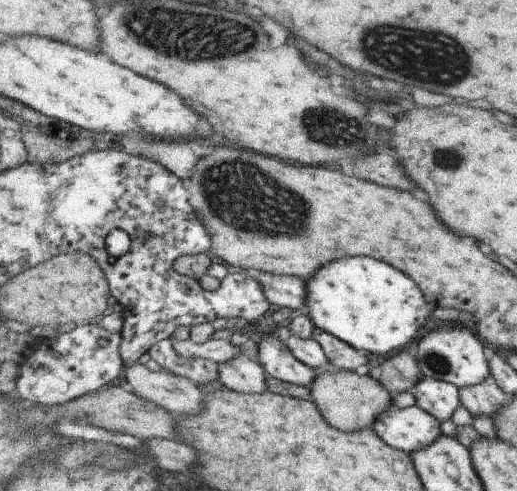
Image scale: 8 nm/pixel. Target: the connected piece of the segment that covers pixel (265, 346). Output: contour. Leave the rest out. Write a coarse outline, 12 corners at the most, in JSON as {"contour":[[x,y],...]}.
{"contour":[[259,338],[273,378],[309,388],[320,374],[278,338]]}

